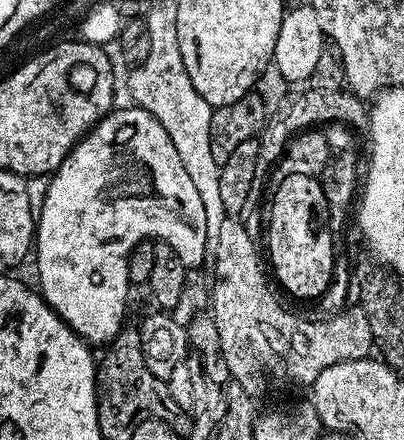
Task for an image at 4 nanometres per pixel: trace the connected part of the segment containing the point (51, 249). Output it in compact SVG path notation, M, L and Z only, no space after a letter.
M136 106L128 107L121 109L118 107L116 110L110 111L109 115L103 117L88 135L78 140L76 146L70 150L68 158L57 167L56 172L52 173L50 189L47 190L42 208L35 216L35 260L37 256L38 280L36 283L39 285L39 291L46 302L57 311L62 322L90 346L108 345L120 334L126 323L125 275L129 272L129 255L132 254L133 247L144 236L154 236L152 238L154 241L170 244L175 250L175 254L179 254L179 258L189 270L199 267L201 259L210 251L207 242L207 210L203 210L203 198L199 198L199 190L195 190L195 185L183 167L183 161L179 158L179 150L175 150L175 142L171 142L167 130L163 130L161 123L150 112Z

